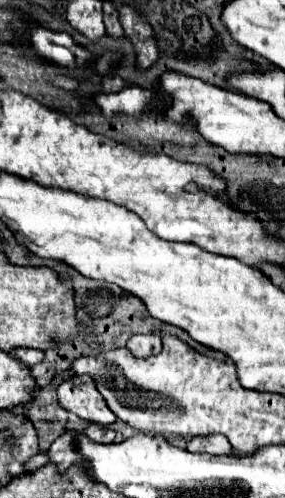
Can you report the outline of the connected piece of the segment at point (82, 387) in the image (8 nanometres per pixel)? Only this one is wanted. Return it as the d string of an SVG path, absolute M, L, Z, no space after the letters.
M73 375L65 379L57 387L57 393L59 405L85 421L99 423L103 427L109 427L115 421L115 415L113 411L109 411L107 403L103 403L103 397L97 391L95 381L87 375Z

